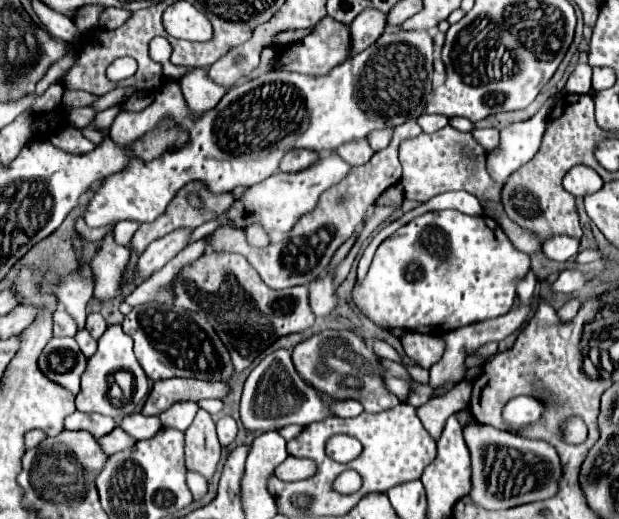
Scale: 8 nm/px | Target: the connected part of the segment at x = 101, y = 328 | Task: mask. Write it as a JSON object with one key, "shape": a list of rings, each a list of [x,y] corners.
{"shape":[[[88,314],[88,318],[86,318],[86,330],[92,334],[94,340],[98,340],[106,332],[106,328],[108,328],[108,324],[102,318],[102,314]]]}

